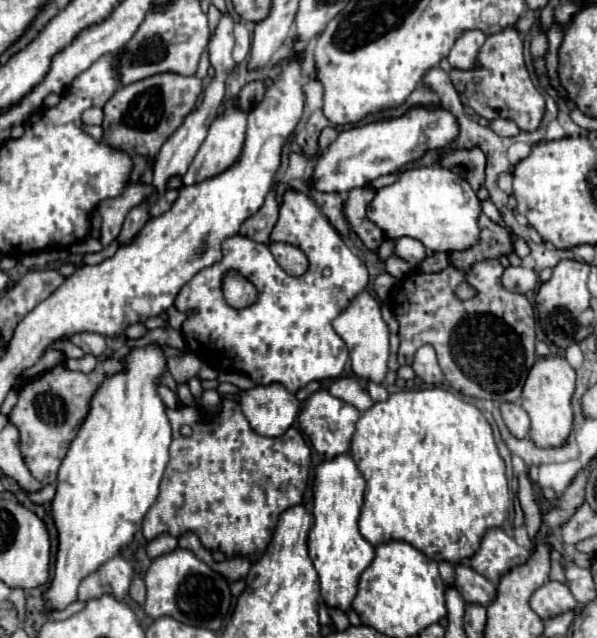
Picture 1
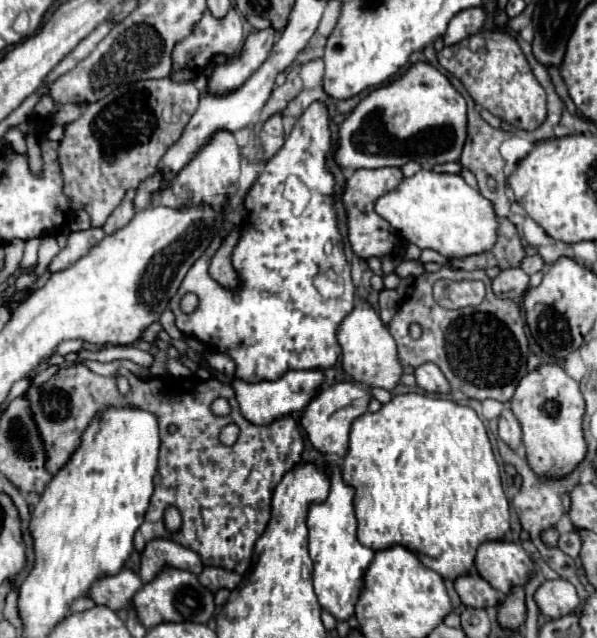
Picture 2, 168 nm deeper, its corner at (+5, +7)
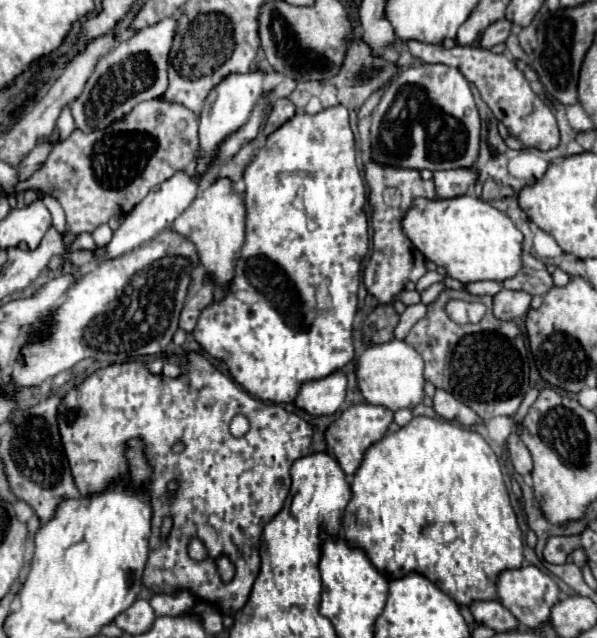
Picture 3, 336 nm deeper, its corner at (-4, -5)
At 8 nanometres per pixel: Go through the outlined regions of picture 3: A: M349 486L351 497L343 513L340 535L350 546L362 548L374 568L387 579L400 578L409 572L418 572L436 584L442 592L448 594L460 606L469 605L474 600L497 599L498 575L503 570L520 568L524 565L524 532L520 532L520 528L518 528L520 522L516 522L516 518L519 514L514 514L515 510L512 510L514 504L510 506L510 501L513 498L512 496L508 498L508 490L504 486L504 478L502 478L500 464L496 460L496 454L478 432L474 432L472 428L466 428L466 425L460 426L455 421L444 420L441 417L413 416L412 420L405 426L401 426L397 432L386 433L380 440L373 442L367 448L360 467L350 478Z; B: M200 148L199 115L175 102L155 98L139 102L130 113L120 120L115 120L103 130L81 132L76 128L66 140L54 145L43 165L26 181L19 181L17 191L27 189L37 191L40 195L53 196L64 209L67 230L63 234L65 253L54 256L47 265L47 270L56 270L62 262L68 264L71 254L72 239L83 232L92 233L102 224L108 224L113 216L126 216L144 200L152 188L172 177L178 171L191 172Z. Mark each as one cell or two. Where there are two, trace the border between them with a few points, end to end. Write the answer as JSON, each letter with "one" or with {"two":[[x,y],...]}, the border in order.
{"A":"one","B":"one"}

